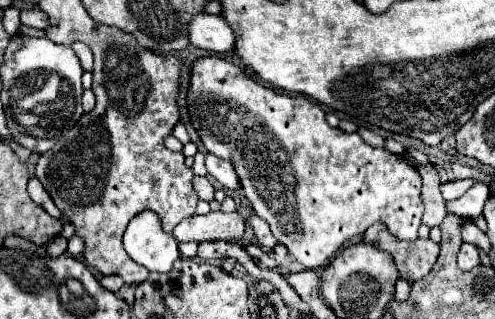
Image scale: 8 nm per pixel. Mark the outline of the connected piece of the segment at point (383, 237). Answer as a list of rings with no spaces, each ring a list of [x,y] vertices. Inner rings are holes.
[[[383,223],[371,225],[363,233],[363,239],[377,243],[387,253],[391,253],[391,257],[397,263],[399,275],[409,275],[413,281],[421,279],[431,271],[439,251],[439,245],[433,243],[431,239],[417,239],[417,241],[395,239]]]

